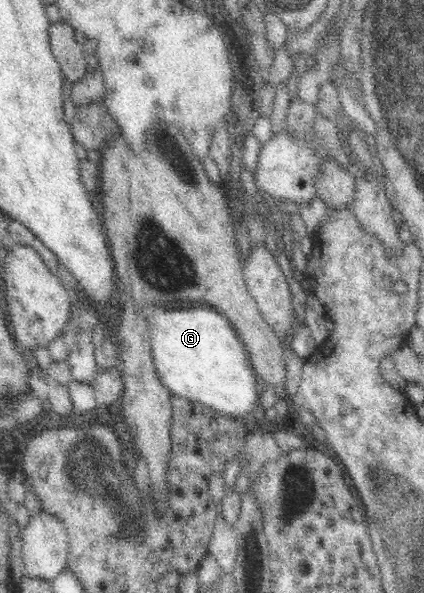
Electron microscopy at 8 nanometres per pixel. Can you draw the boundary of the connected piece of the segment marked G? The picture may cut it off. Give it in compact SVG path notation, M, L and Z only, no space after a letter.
M211 307L151 313L147 332L155 374L172 396L199 402L235 418L258 405L260 387L245 348L234 327Z

